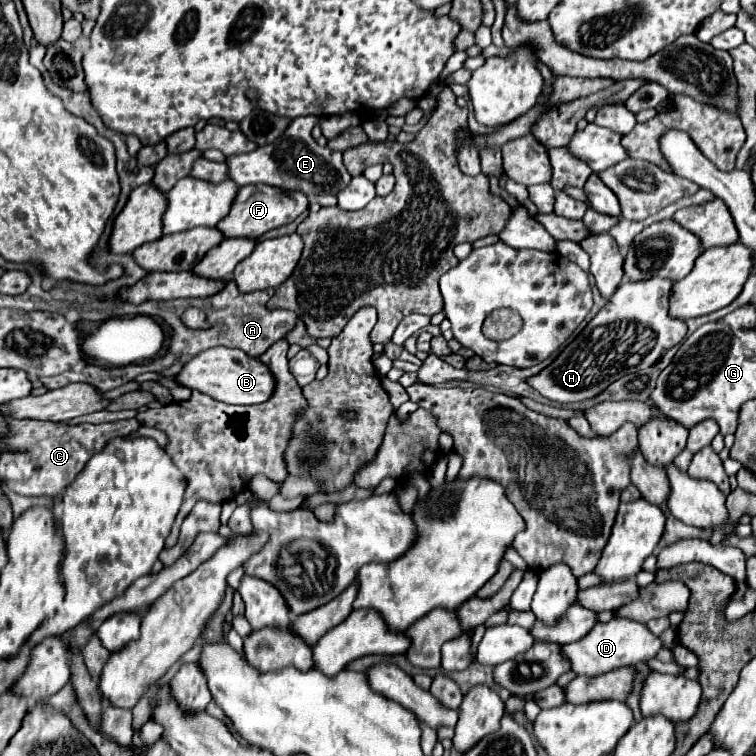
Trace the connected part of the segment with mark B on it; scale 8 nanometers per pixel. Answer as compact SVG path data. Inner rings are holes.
M211 347L207 351L197 353L193 359L189 359L183 369L175 375L175 381L181 387L197 389L203 395L209 395L215 401L231 403L231 405L255 405L263 403L271 397L273 381L271 371L259 363L259 359L251 359L247 353L239 349L229 347Z

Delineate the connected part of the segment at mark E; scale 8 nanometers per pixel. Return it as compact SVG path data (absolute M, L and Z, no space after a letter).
M299 117L289 123L283 137L275 143L269 143L265 147L257 147L255 151L247 155L229 155L225 159L227 163L227 175L231 181L235 181L239 187L253 185L253 183L265 183L279 189L289 191L303 191L309 195L323 195L323 193L339 193L349 181L351 175L343 165L341 153L333 153L327 147L319 147L313 137L309 137L313 125L319 121L319 117Z

